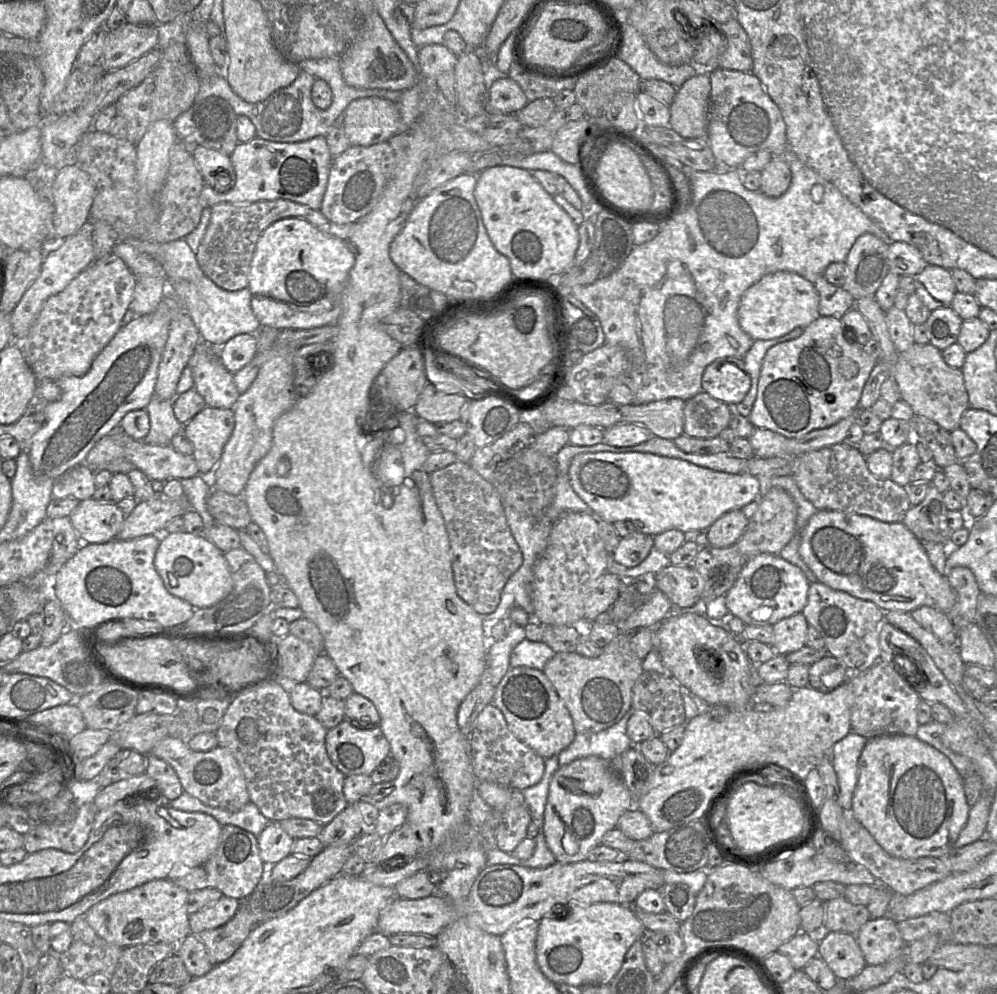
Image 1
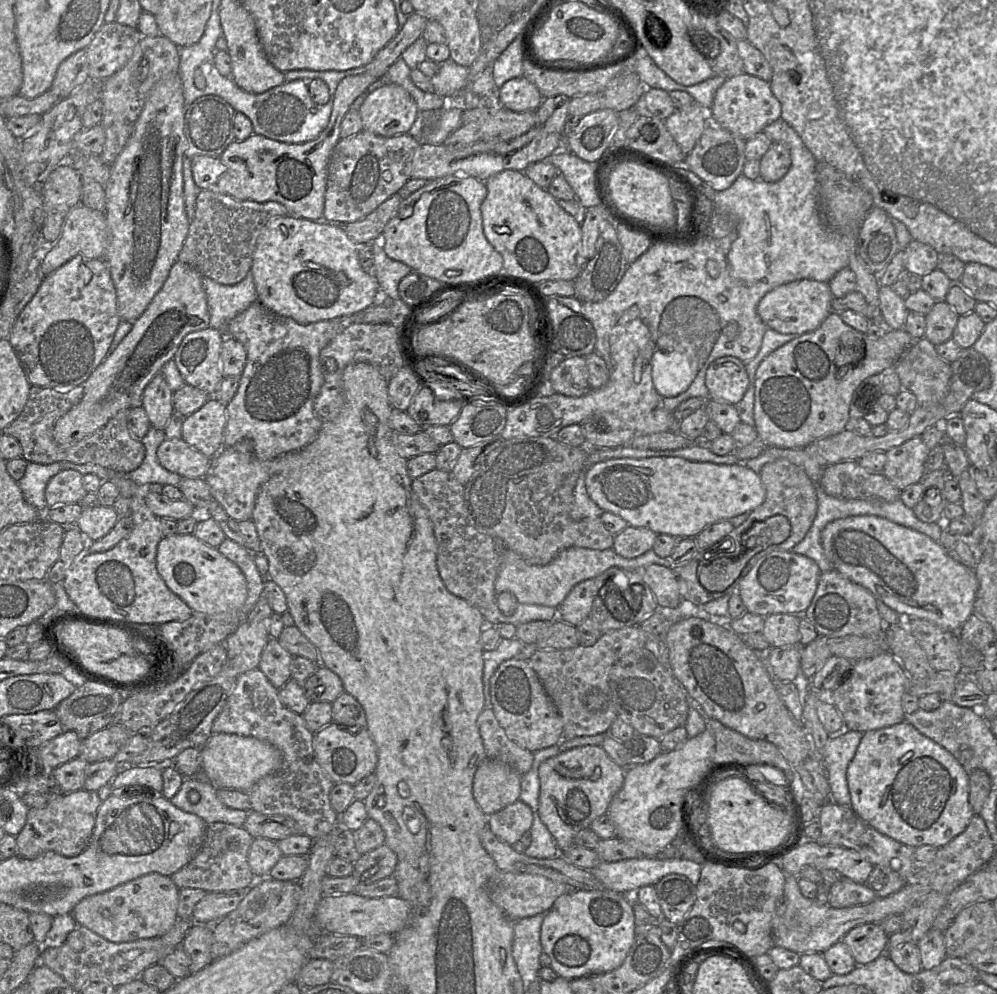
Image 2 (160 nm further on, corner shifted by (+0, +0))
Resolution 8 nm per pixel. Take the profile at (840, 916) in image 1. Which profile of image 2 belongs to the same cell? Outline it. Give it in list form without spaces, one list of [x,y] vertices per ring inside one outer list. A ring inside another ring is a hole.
[[[842,878],[831,887],[829,905],[833,908],[846,908],[864,905],[877,898],[875,892],[865,884]]]

